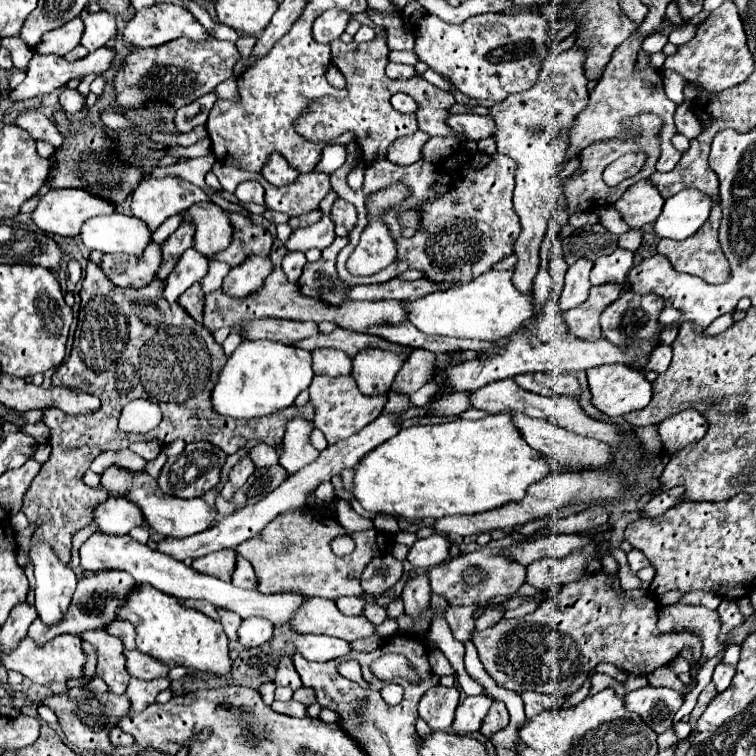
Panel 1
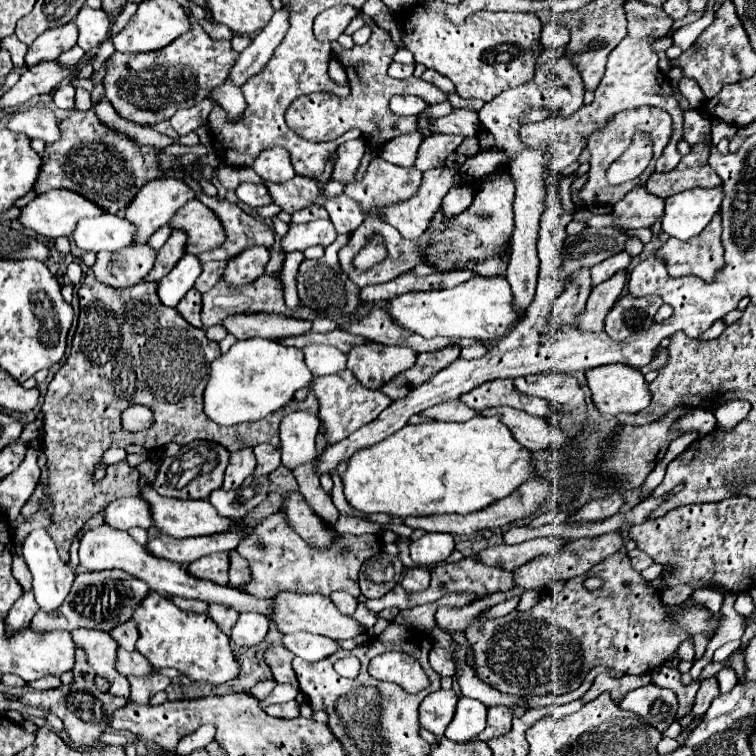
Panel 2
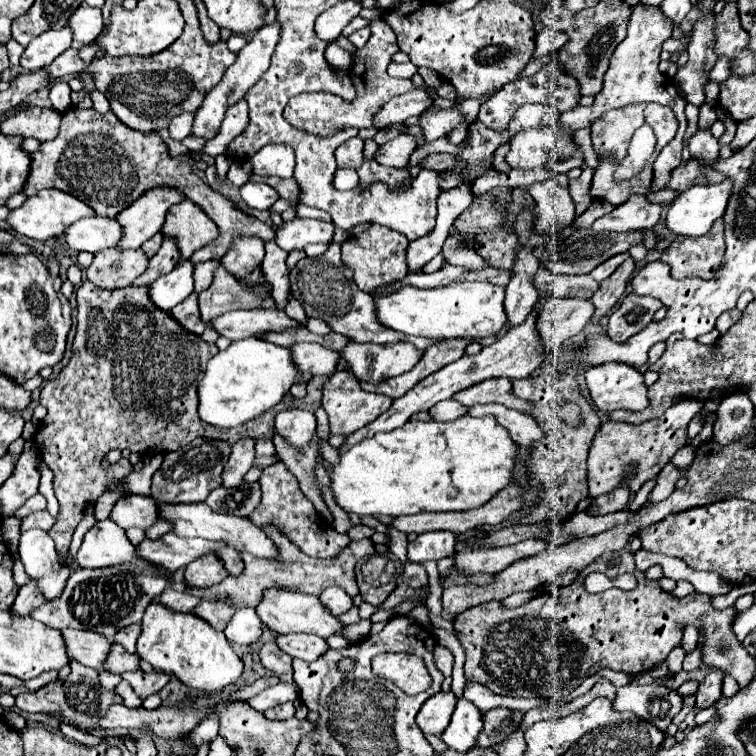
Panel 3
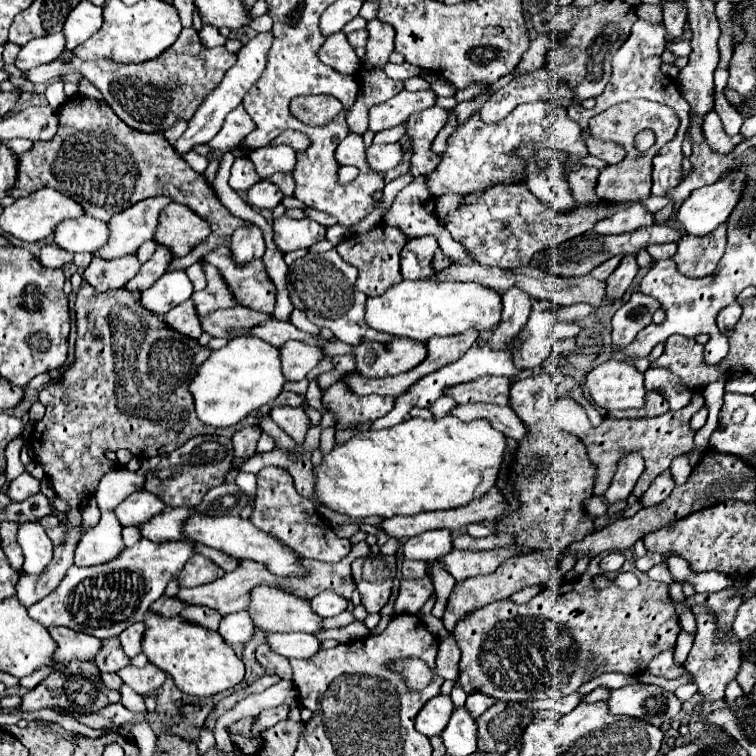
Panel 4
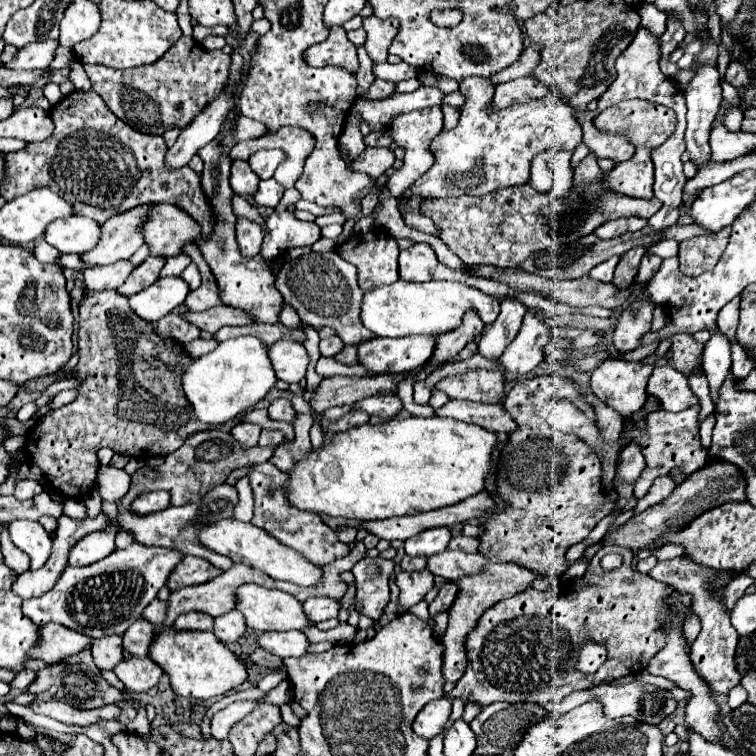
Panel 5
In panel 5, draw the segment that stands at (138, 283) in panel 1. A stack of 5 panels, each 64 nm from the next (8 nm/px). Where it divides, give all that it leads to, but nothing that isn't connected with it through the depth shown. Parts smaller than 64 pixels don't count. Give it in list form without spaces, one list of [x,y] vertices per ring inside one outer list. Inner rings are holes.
[[[120,260],[110,266],[102,268],[86,268],[84,270],[84,284],[90,290],[116,290],[124,280],[132,274],[134,264],[130,260]]]

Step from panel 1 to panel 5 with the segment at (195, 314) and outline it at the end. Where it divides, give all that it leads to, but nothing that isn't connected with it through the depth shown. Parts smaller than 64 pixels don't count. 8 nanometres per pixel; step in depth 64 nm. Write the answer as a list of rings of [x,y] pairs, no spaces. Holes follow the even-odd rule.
[[[182,304],[182,306],[174,308],[168,316],[156,320],[154,322],[156,332],[160,336],[174,338],[180,344],[186,344],[186,342],[192,342],[192,340],[200,338],[200,328],[196,328],[194,324],[188,324],[188,320],[184,320],[184,312],[190,312],[190,310],[184,308],[184,304]]]

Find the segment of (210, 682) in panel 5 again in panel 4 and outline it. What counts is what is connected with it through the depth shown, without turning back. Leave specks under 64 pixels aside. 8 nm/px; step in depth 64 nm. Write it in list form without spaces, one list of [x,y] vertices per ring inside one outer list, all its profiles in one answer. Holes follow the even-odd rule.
[[[152,610],[148,612],[144,624],[146,630],[142,636],[142,654],[146,654],[148,662],[170,674],[182,692],[194,696],[214,696],[242,682],[244,662],[236,656],[232,646],[228,646],[218,632],[188,622],[180,616],[156,616],[156,612]]]

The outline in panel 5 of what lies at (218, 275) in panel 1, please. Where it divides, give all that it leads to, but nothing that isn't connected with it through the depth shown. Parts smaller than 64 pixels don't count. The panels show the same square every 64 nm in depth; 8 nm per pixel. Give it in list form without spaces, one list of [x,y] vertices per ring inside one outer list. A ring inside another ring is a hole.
[[[190,264],[182,274],[180,274],[186,282],[188,282],[188,286],[190,286],[190,290],[196,290],[196,288],[200,288],[200,272],[198,272],[198,268],[196,268],[196,264]]]

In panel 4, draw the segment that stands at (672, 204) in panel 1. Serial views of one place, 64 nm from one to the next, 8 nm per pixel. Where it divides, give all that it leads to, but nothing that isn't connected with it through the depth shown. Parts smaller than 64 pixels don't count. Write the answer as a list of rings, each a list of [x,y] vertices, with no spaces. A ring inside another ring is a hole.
[[[730,172],[728,176],[724,176],[722,180],[710,184],[710,186],[702,186],[698,190],[694,190],[674,212],[674,226],[678,230],[684,230],[686,234],[692,236],[706,236],[710,232],[714,232],[714,228],[718,228],[722,222],[728,220],[732,208],[736,206],[740,192],[744,186],[744,174],[740,172]]]

